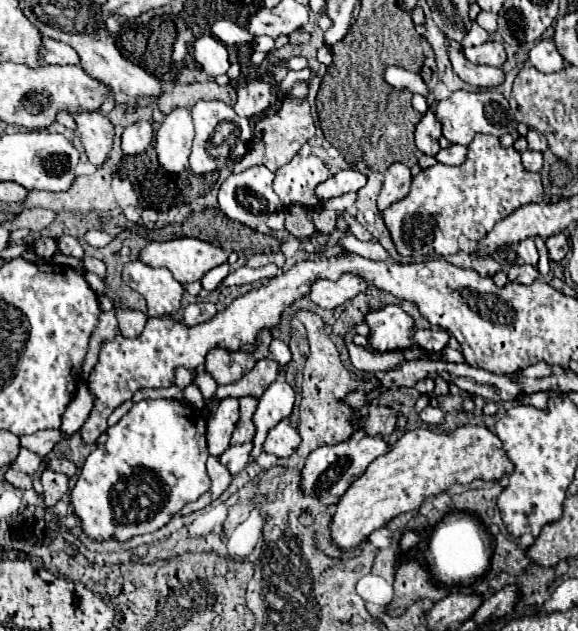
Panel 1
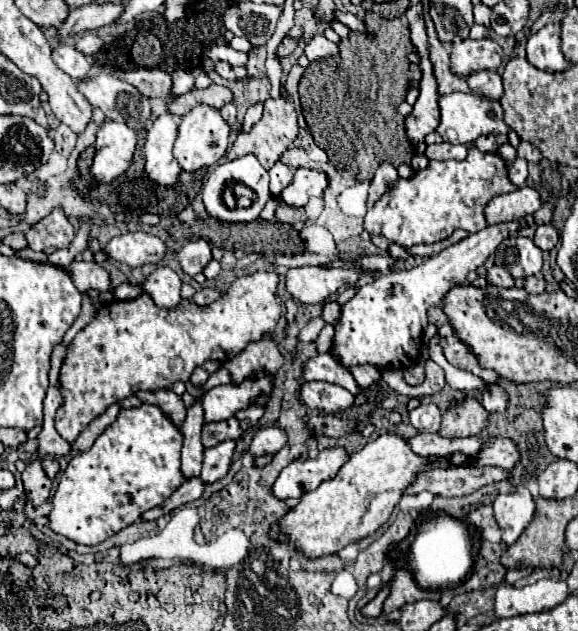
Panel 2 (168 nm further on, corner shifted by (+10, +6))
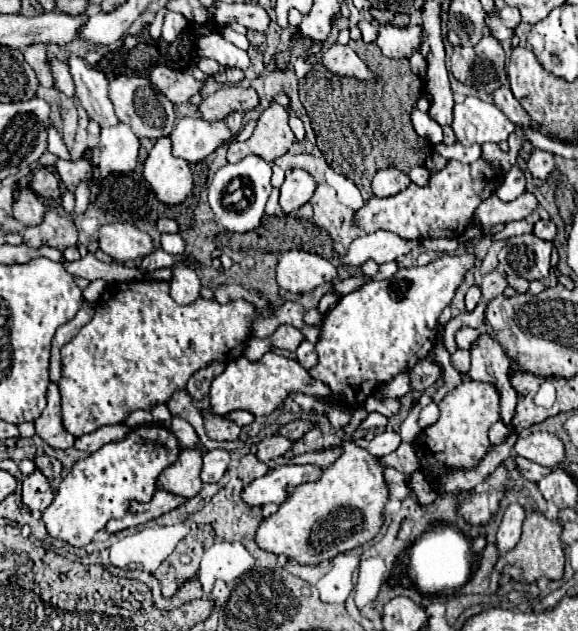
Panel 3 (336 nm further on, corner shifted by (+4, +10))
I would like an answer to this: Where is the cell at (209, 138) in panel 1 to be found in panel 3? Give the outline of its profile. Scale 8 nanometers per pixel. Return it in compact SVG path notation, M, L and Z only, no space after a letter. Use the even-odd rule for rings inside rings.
M182 118L170 134L172 154L186 162L200 162L230 136L232 132L222 120L210 124L202 118Z

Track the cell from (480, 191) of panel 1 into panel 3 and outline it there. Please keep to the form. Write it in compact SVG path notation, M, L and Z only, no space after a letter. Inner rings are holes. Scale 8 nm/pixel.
M482 158L474 164L462 164L450 160L448 166L430 176L428 186L410 184L396 196L378 198L372 196L366 204L354 212L352 224L362 228L366 234L376 230L390 230L402 238L458 238L464 228L472 224L472 214L482 200L494 194L502 180L502 172L498 168L488 166Z

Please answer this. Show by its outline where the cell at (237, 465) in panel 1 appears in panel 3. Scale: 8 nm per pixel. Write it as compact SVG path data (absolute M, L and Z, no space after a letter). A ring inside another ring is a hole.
M210 450L204 454L202 462L204 462L200 472L202 482L218 482L228 470L230 454L226 450Z

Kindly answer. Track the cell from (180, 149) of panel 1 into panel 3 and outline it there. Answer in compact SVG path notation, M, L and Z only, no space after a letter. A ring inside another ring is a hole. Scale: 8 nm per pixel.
M158 138L144 162L144 178L160 202L174 206L192 192L192 172L188 162L172 156L170 150L170 140Z

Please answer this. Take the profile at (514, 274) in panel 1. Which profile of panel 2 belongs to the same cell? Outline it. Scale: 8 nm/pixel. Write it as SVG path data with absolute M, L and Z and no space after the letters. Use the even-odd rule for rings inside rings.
M492 266L492 268L486 272L486 278L488 278L488 282L494 284L494 286L502 286L502 288L514 286L514 276L512 276L506 268L500 268L500 266Z

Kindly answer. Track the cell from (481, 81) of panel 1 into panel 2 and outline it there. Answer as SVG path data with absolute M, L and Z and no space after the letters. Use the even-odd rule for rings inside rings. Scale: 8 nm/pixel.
M492 70L472 72L472 76L466 76L466 82L474 94L482 94L490 100L500 100L502 96L502 80L498 72Z

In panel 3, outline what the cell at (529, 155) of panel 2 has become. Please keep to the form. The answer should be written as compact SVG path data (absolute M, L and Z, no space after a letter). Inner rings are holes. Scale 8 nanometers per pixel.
M534 150L534 152L530 154L528 170L530 170L530 174L532 174L534 178L538 178L538 180L546 180L546 178L552 174L554 168L556 168L556 164L554 164L554 156L552 156L550 152Z

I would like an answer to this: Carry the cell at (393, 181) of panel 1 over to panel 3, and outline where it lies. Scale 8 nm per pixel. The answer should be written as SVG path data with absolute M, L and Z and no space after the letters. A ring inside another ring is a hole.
M386 168L386 170L378 172L372 180L374 196L394 196L394 194L406 190L408 186L410 186L410 178L396 168Z

